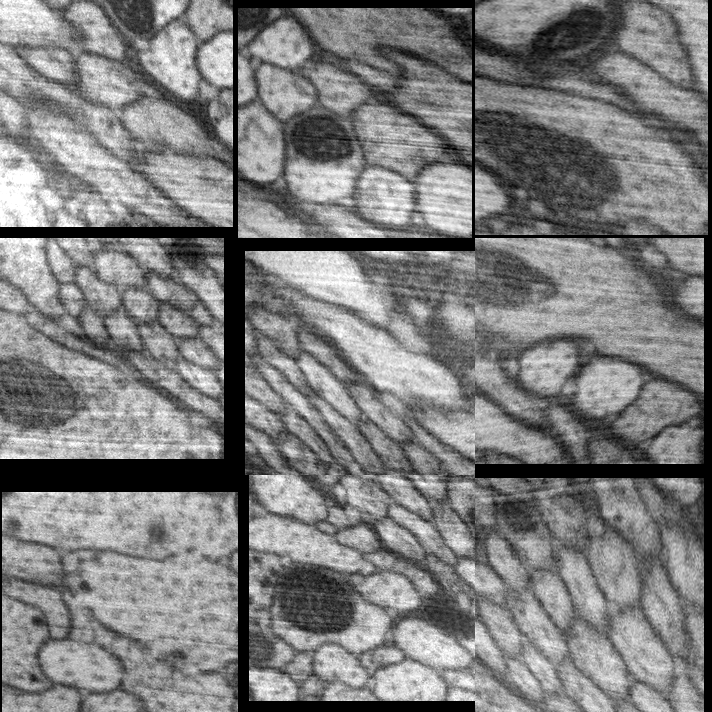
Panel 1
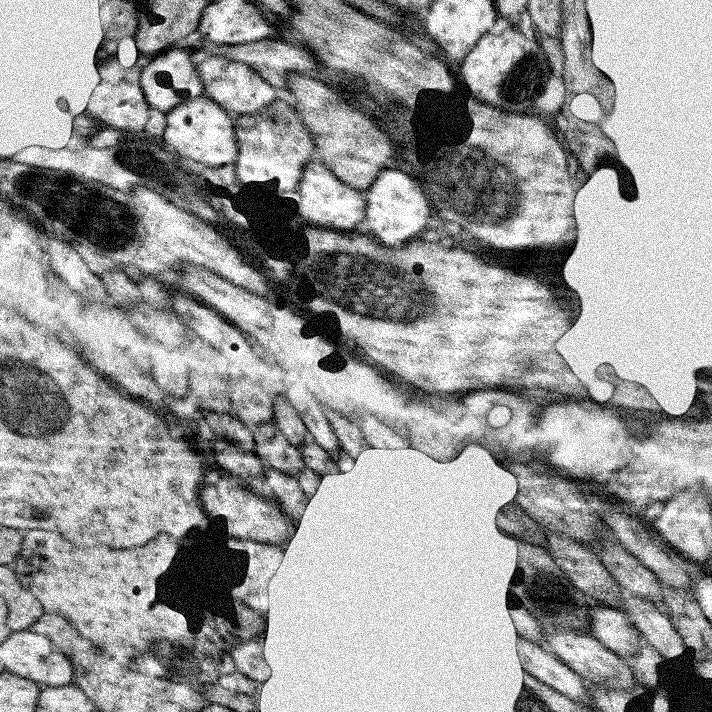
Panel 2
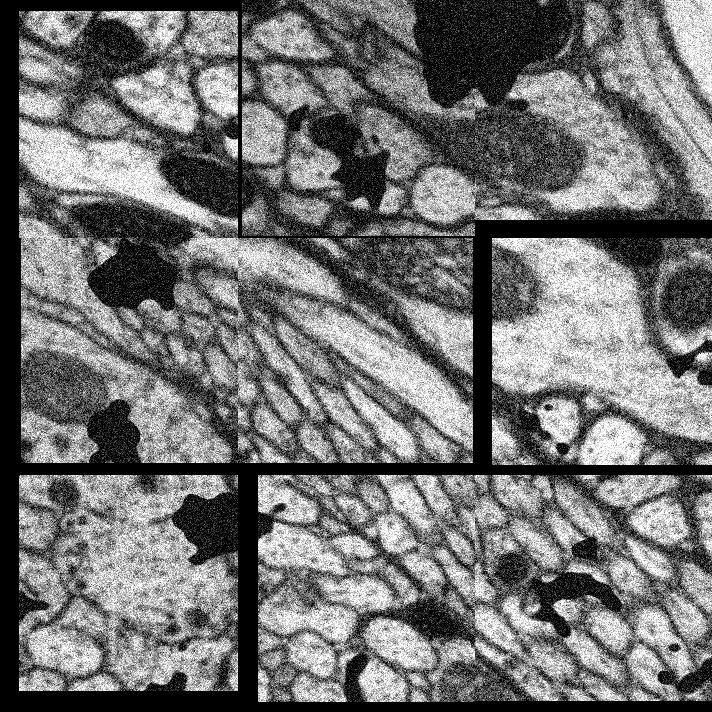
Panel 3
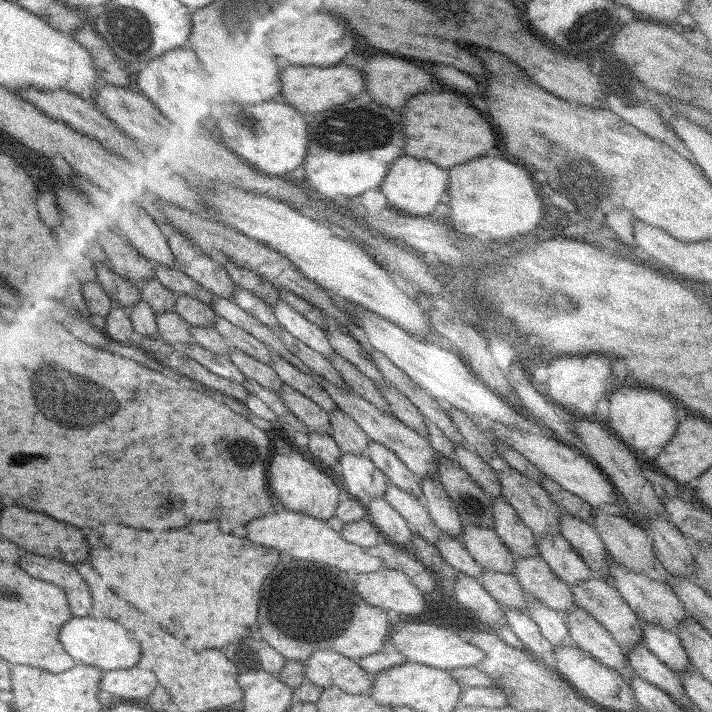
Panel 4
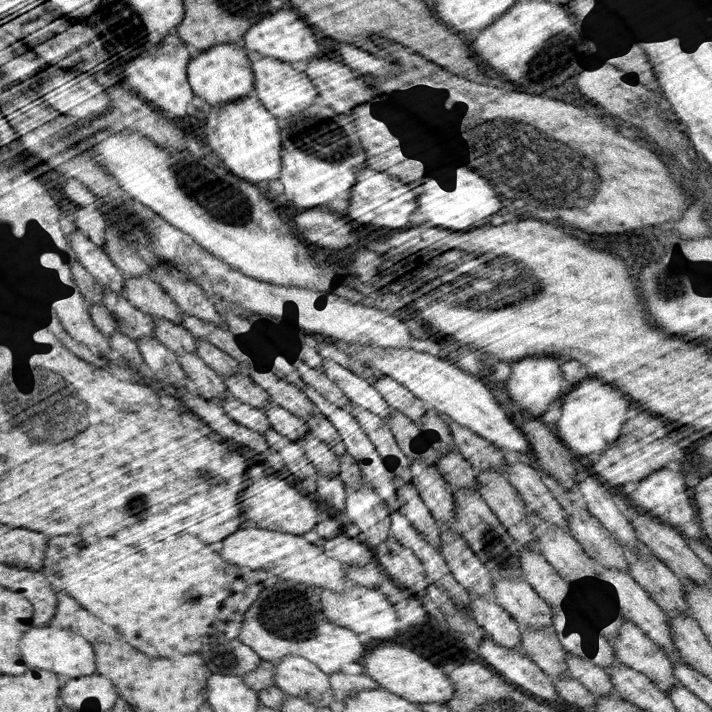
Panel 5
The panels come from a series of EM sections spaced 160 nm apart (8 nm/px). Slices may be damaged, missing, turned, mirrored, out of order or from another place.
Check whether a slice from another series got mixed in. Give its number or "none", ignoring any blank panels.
none

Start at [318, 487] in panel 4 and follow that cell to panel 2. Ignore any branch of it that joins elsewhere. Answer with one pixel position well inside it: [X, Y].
[236, 512]

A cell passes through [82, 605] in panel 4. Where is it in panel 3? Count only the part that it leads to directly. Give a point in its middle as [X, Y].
[36, 570]

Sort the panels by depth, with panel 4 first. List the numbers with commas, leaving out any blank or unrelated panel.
4, 1, 5, 3, 2

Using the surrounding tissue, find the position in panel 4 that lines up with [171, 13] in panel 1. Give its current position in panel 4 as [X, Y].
[159, 42]

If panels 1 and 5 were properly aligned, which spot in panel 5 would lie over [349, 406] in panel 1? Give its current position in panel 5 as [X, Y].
[356, 380]

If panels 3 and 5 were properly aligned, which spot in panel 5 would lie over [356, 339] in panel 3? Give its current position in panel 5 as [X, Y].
[361, 349]

